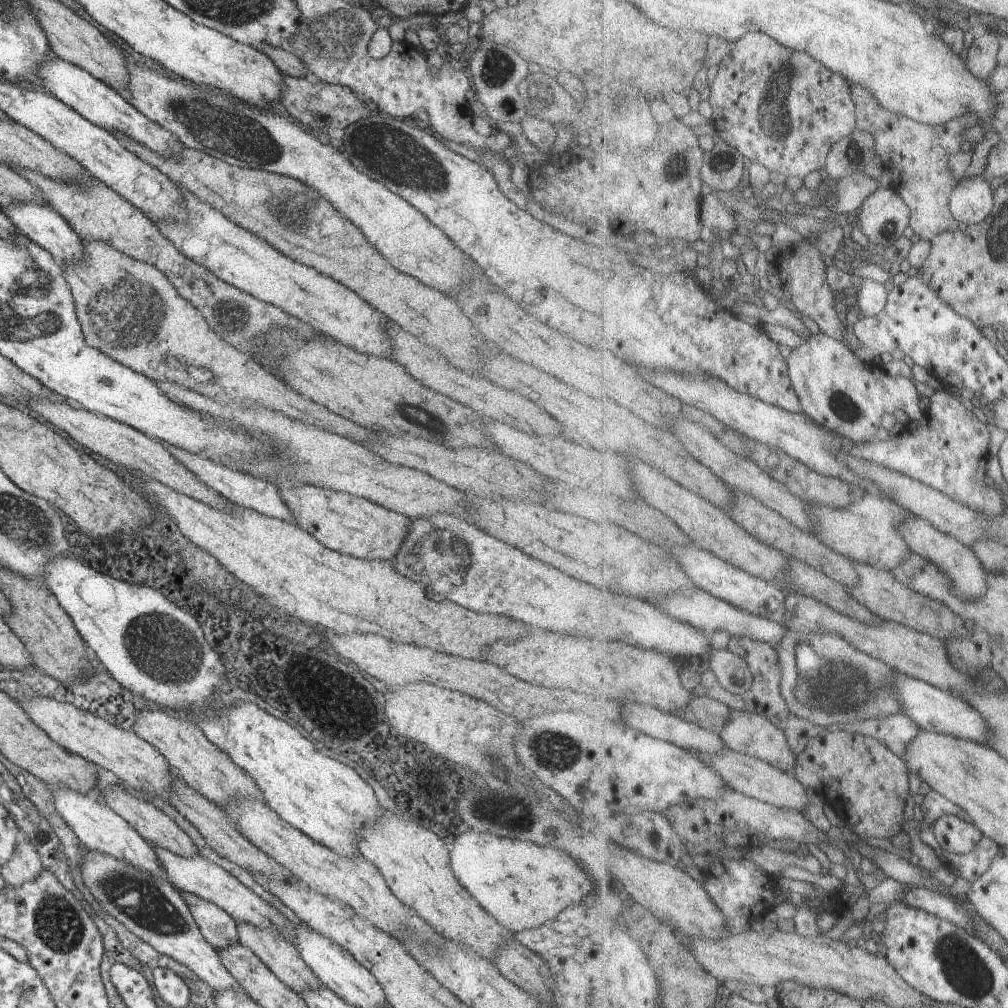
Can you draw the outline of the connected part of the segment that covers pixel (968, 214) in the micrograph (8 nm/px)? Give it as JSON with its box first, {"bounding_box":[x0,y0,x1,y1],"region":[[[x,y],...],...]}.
{"bounding_box":[951,176,997,225],"region":[[[965,176],[953,195],[951,206],[959,221],[969,225],[984,223],[995,212],[997,192],[988,176]]]}

